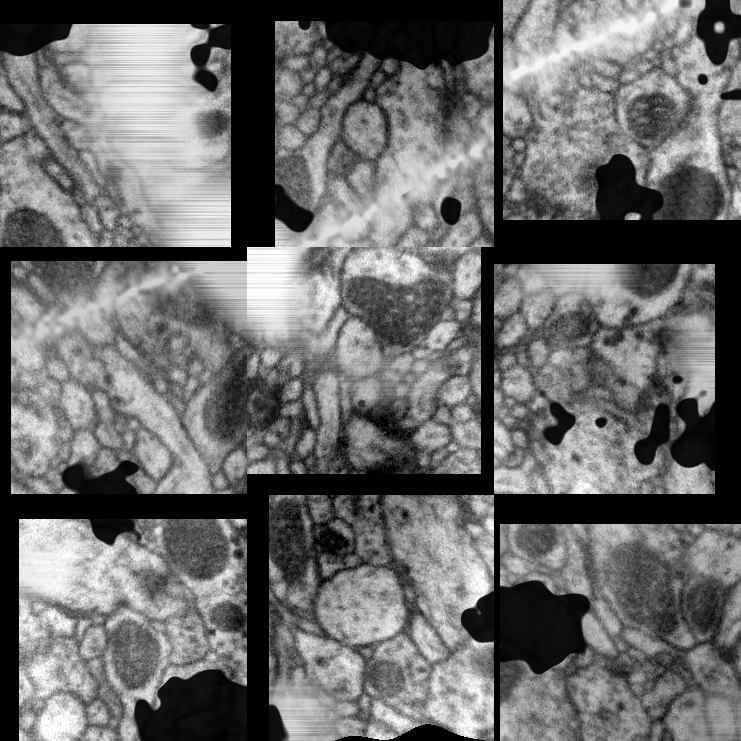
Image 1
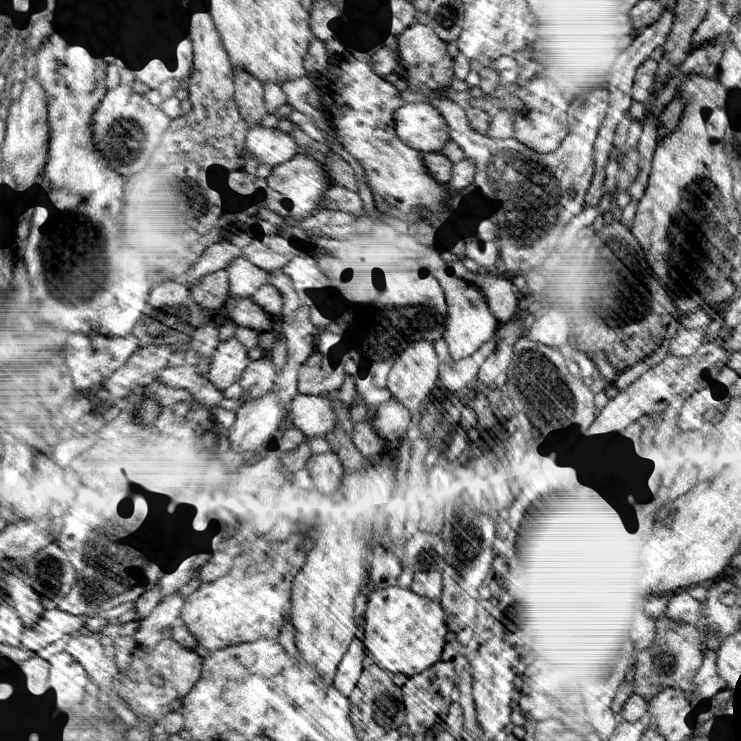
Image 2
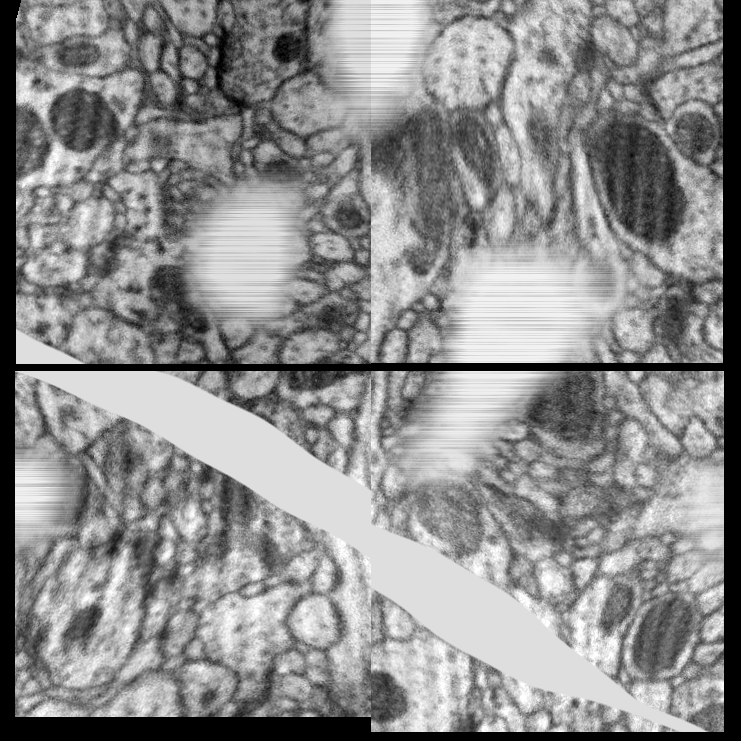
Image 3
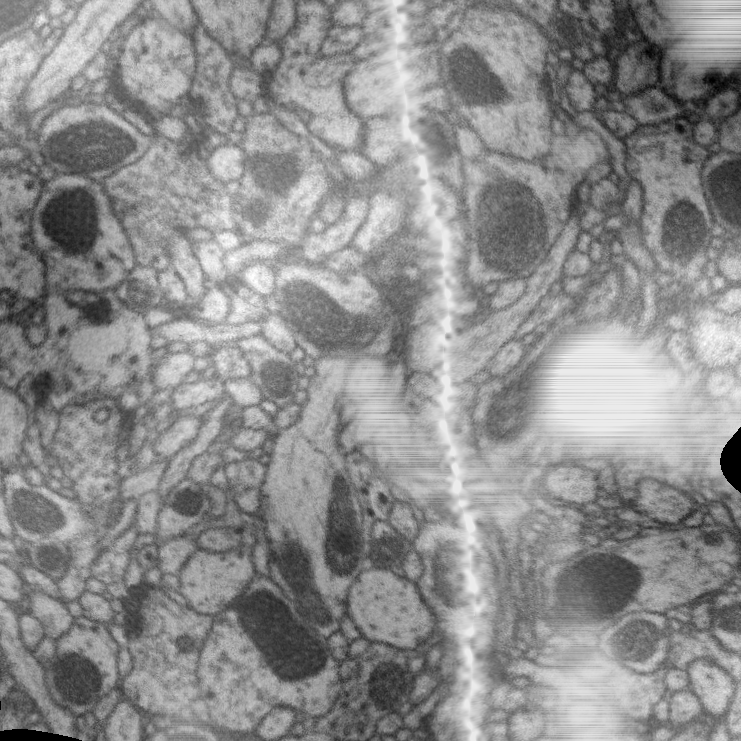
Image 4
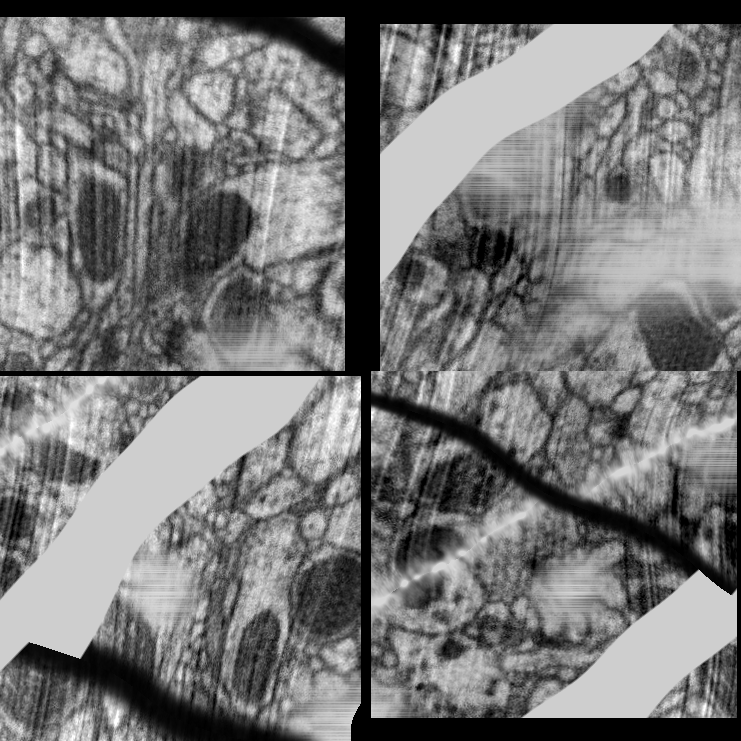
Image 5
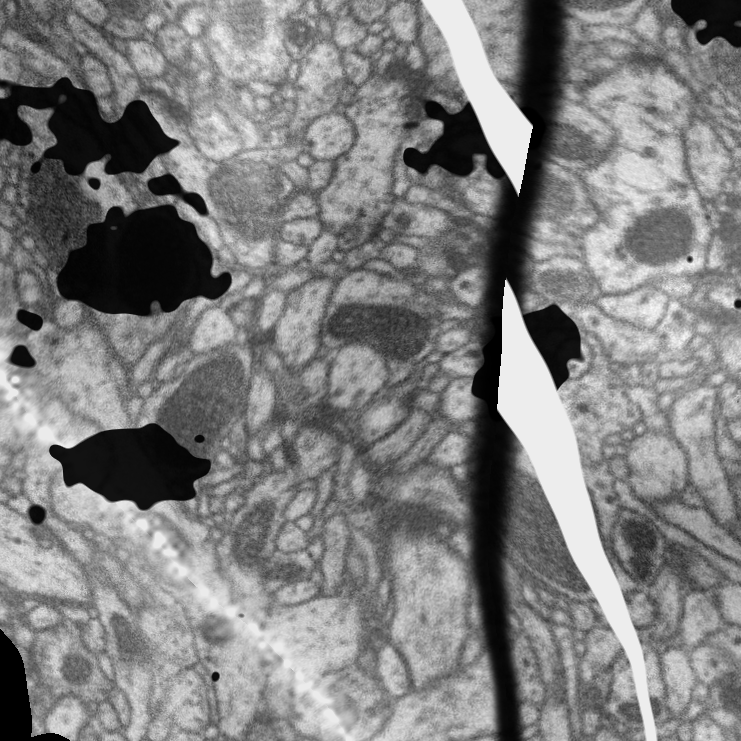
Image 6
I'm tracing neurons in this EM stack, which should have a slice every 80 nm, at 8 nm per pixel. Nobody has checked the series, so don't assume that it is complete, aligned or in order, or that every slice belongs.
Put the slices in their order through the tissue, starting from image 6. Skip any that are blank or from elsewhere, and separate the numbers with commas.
6, 2, 1, 5, 4, 3

